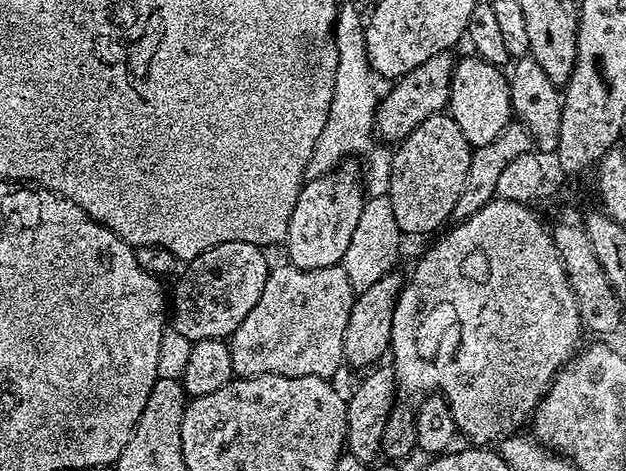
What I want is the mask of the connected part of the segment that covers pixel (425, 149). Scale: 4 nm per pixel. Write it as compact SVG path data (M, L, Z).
M448 112L432 114L415 132L411 132L391 154L390 188L388 197L391 208L395 211L395 224L399 224L402 235L429 234L432 230L440 231L445 221L453 218L455 204L459 204L459 196L463 192L463 184L467 184L467 168L471 168L473 150L468 140L459 132L459 124Z

